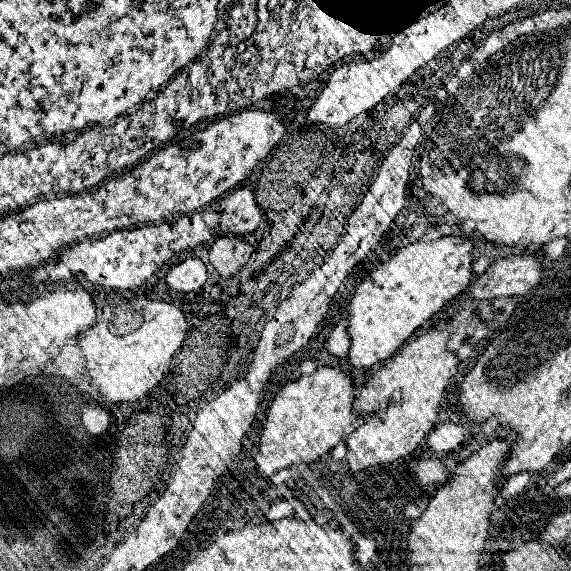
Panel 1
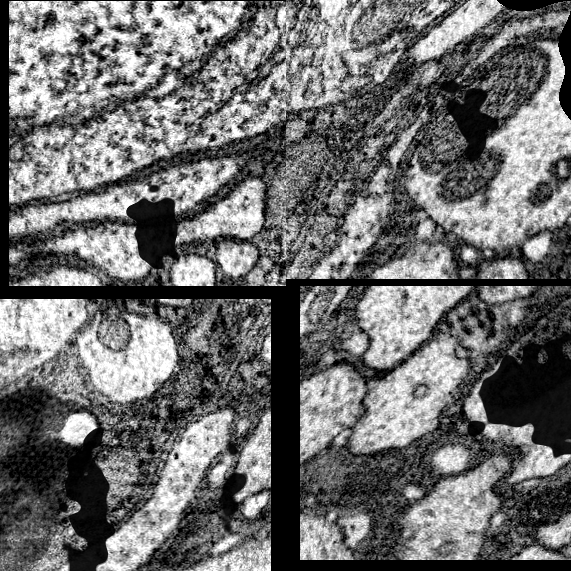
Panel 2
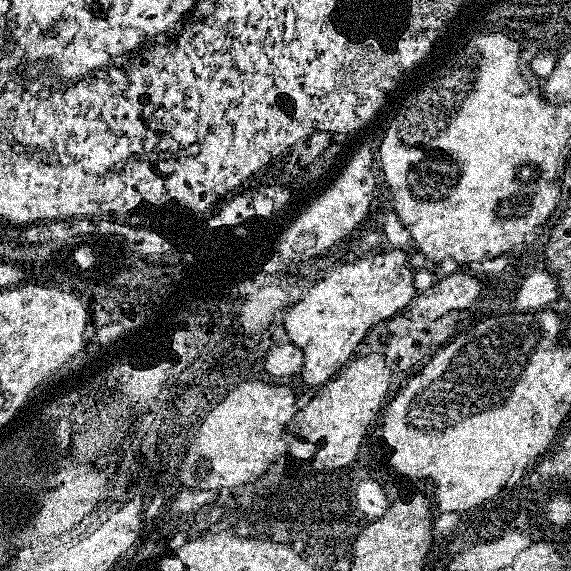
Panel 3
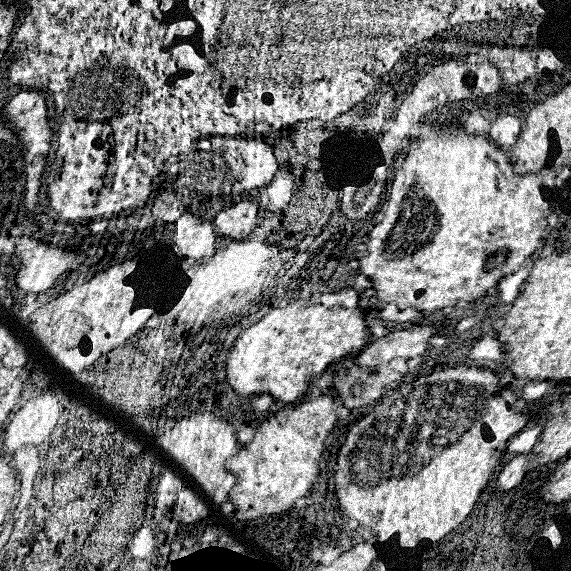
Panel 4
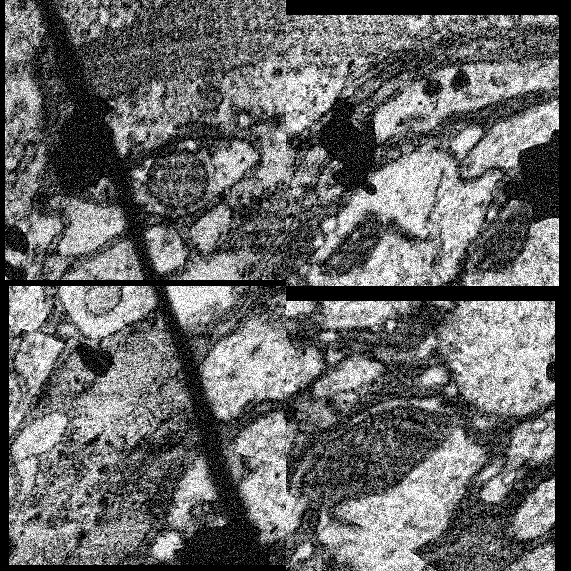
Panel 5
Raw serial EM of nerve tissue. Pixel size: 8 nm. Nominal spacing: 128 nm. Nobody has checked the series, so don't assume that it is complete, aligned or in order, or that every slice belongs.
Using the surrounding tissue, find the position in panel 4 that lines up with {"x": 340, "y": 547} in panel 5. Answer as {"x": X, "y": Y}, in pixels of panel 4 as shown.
{"x": 348, "y": 521}

